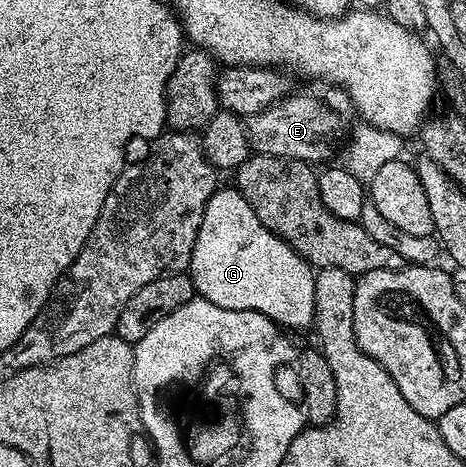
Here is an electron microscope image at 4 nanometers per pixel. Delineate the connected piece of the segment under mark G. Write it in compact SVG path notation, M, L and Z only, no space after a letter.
M220 187L209 198L193 246L189 275L196 293L213 306L260 312L284 329L310 329L315 323L312 265L302 260L287 241L270 232L234 187Z

